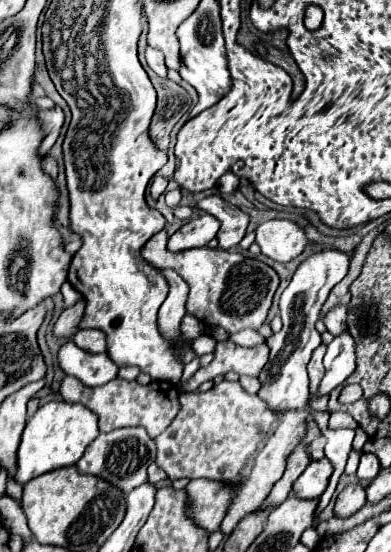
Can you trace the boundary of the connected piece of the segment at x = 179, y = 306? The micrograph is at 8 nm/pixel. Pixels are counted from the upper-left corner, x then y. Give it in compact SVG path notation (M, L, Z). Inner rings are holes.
M169 268L165 270L165 278L169 284L169 296L163 302L163 306L159 308L159 332L177 350L179 360L183 364L189 364L195 358L195 352L193 352L191 344L185 342L181 336L181 320L187 314L185 300L187 300L189 288L181 280L181 276L177 276L177 272L173 272Z

